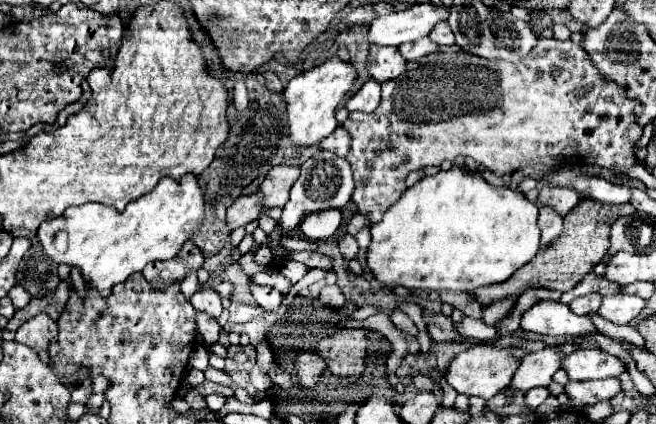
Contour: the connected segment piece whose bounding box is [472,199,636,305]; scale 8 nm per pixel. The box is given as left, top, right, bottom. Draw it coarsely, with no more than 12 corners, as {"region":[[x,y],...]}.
{"region":[[580,201],[564,231],[478,303],[526,287],[570,291],[608,259],[610,227],[630,203]]}

